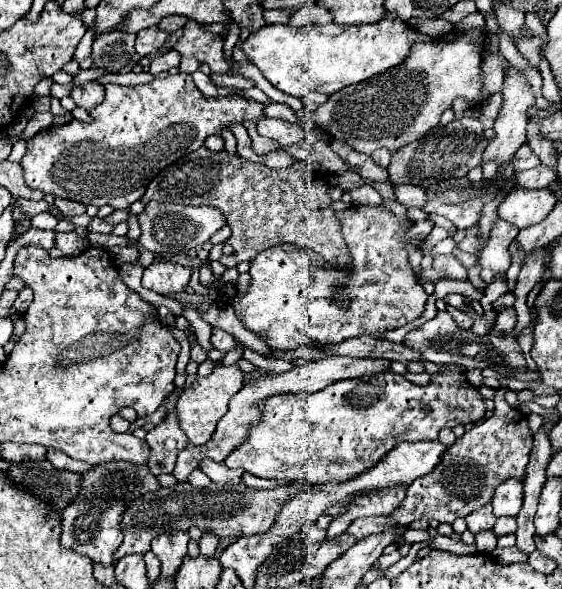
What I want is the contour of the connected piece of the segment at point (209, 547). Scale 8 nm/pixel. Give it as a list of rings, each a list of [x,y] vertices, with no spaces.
[[[204,534],[200,540],[200,554],[206,558],[214,558],[216,546],[218,546],[218,538],[214,538],[212,534]]]

